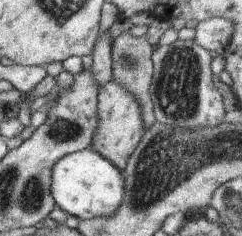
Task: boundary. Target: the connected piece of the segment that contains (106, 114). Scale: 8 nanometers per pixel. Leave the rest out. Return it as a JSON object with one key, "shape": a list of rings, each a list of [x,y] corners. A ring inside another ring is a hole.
{"shape":[[[108,81],[98,93],[98,129],[92,139],[90,148],[95,149],[100,155],[103,155],[110,163],[114,163],[122,175],[125,175],[128,160],[144,135],[144,123],[142,123],[142,109],[134,95],[128,89],[122,89],[120,83]]]}

